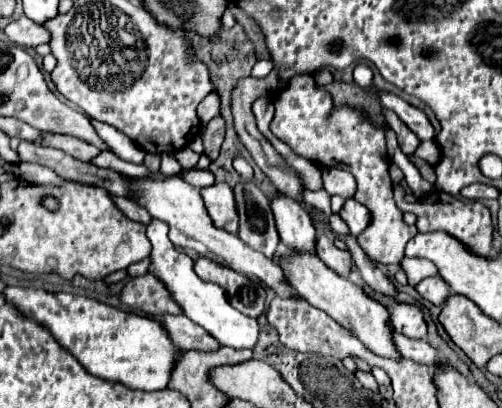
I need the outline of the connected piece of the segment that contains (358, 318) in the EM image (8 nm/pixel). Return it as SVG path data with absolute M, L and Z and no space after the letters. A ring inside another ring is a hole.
M279 252L275 254L275 258L281 262L283 270L287 272L287 278L291 282L291 286L299 292L301 298L305 298L309 304L313 304L315 308L327 312L333 320L337 320L339 324L343 324L343 328L347 328L351 334L355 334L355 338L361 340L361 344L365 344L367 350L379 354L379 356L387 356L391 360L401 360L401 352L395 348L393 342L393 330L389 326L389 312L383 304L371 300L357 284L353 284L347 278L337 276L331 268L327 268L317 256L311 254L297 254L297 252L283 252L285 256L279 256Z

